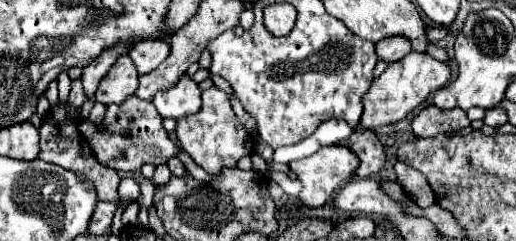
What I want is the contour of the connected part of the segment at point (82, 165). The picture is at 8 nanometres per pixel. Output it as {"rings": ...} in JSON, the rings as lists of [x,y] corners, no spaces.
{"rings":[[[58,104],[56,108],[50,110],[50,116],[54,120],[44,120],[42,126],[40,126],[40,154],[38,154],[38,158],[46,160],[46,162],[52,162],[52,164],[58,164],[58,166],[62,166],[66,170],[74,170],[78,176],[90,180],[96,186],[98,200],[118,202],[120,176],[118,176],[118,172],[114,168],[106,168],[94,158],[88,140],[82,138],[80,132],[78,132],[78,124],[80,124],[80,120],[76,118],[78,112],[80,110],[72,108],[70,104]]]}

